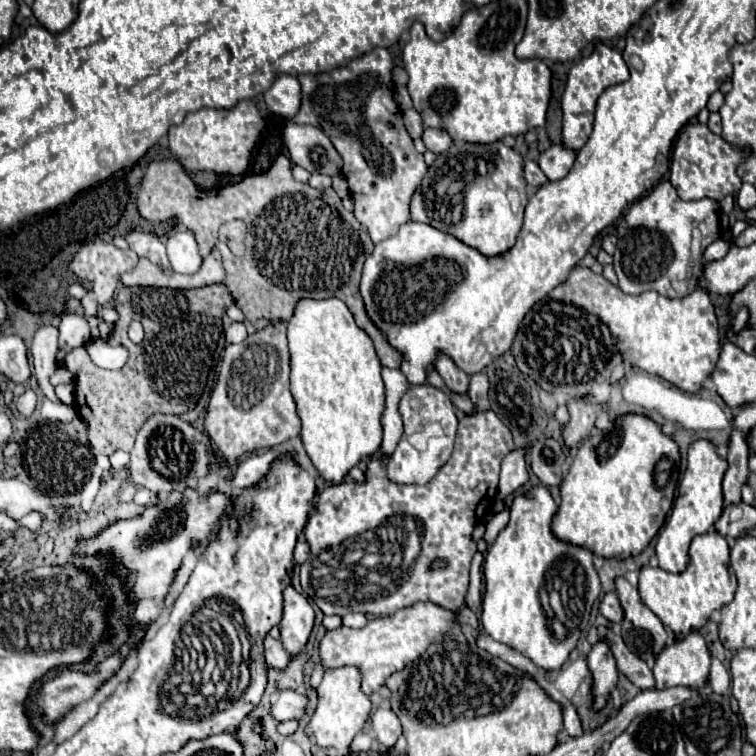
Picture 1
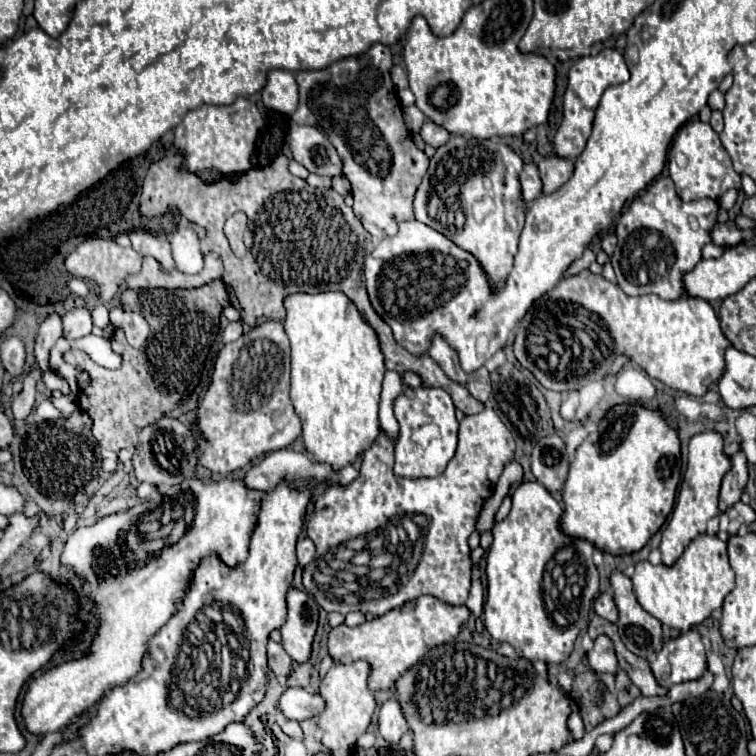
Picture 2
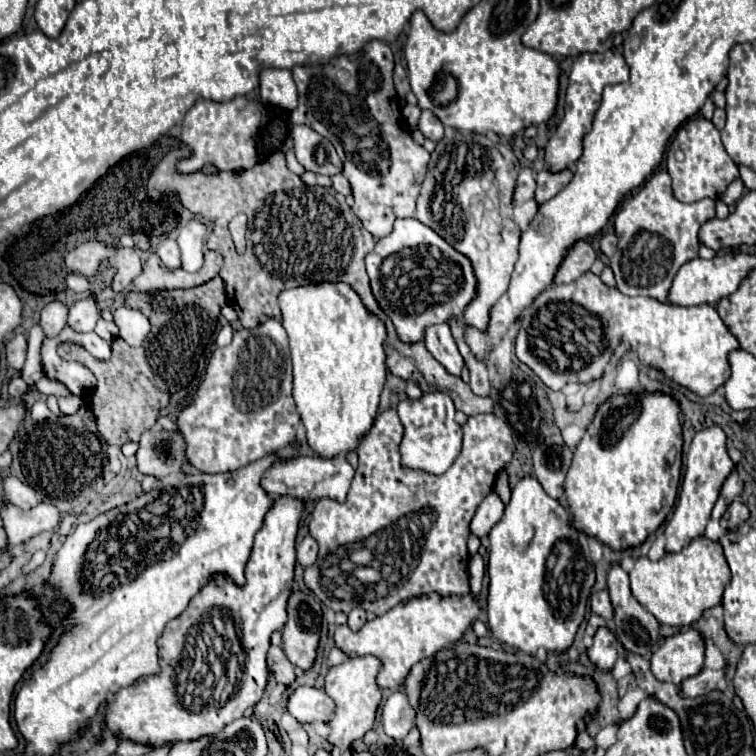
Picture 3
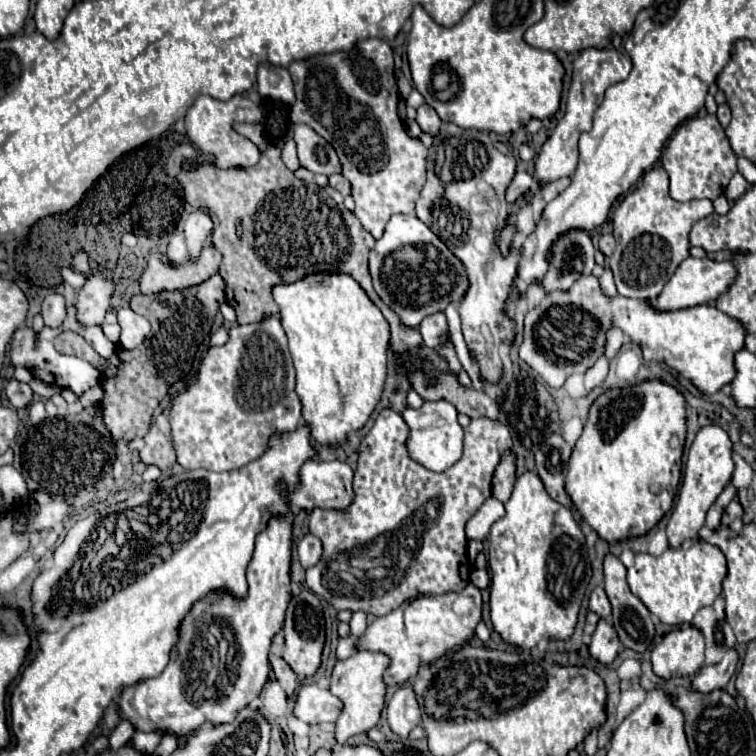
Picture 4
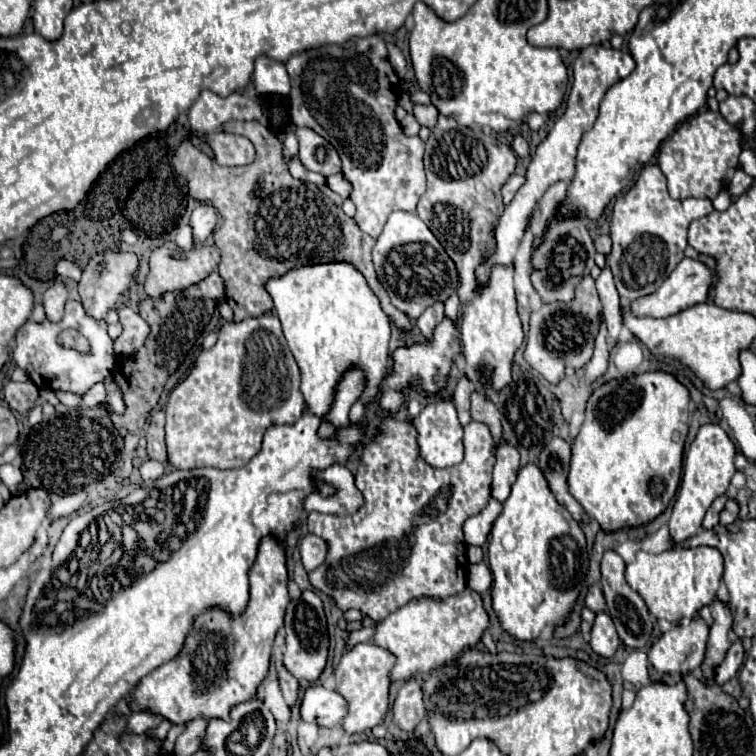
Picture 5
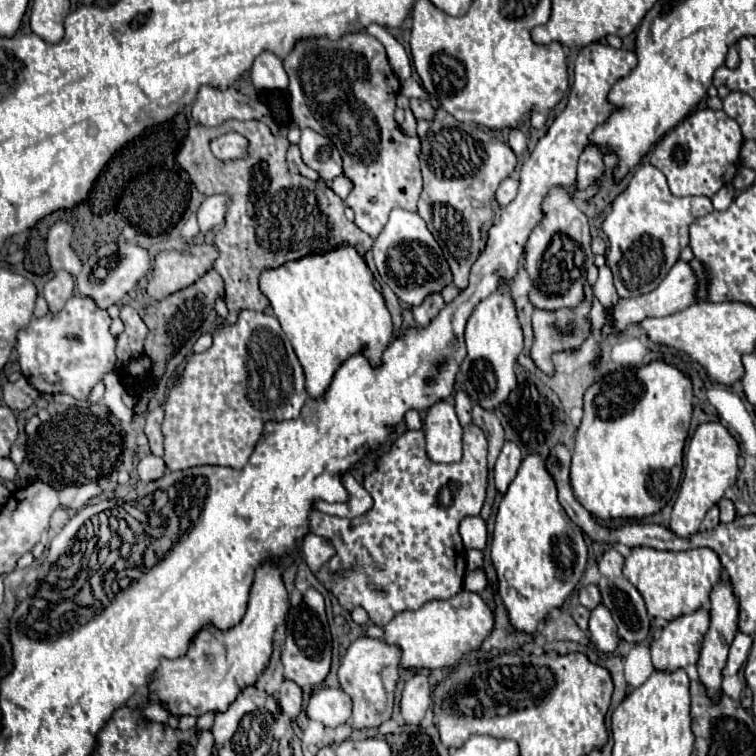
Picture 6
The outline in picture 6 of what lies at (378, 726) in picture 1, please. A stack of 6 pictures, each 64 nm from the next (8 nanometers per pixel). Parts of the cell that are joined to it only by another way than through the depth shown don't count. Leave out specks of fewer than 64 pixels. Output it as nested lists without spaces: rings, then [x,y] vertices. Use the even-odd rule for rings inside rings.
[[[414,674],[402,692],[402,702],[400,702],[400,710],[402,710],[402,718],[408,724],[420,724],[426,710],[432,704],[432,684],[428,680],[428,676],[424,674]]]

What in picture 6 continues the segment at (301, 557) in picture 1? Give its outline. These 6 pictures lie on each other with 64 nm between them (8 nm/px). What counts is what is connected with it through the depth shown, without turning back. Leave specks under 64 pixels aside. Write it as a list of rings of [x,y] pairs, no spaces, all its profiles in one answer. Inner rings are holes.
[[[308,534],[302,542],[302,550],[304,550],[306,564],[310,566],[312,572],[318,572],[320,566],[326,564],[336,554],[334,544],[328,538],[318,536],[318,534]]]

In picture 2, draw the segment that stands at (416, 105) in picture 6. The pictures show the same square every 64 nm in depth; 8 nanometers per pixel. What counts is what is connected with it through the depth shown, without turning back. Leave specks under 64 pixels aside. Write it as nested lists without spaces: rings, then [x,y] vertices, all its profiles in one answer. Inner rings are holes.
[[[426,120],[424,126],[422,126],[422,130],[420,130],[420,136],[422,136],[422,140],[424,140],[426,144],[438,148],[438,144],[444,144],[444,142],[448,140],[450,134],[448,134],[446,128],[434,124],[432,120]]]

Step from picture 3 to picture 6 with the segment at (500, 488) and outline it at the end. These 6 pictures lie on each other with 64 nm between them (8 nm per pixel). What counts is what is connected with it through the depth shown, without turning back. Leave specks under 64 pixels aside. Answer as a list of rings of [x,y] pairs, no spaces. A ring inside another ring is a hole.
[[[506,442],[500,456],[498,456],[496,468],[494,468],[494,482],[496,482],[496,490],[500,494],[504,494],[508,484],[514,480],[520,464],[522,464],[520,448],[514,442]]]

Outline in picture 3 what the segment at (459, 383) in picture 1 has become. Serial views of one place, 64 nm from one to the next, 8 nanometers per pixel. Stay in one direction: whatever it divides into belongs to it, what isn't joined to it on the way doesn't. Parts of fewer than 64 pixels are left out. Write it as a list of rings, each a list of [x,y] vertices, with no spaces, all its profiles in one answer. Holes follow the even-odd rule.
[[[446,322],[442,324],[432,324],[424,330],[424,342],[428,352],[454,376],[460,376],[464,368],[464,360],[452,340],[450,328]]]

